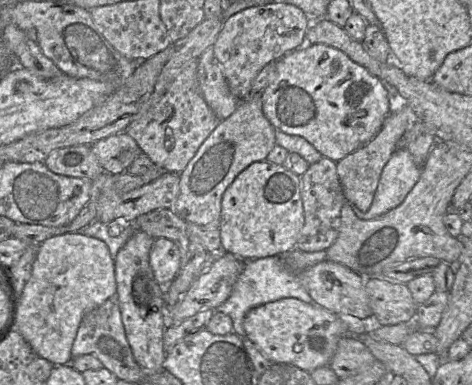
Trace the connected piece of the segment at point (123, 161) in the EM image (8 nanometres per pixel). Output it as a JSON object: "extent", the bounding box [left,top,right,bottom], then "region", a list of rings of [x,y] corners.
{"extent":[90,132,142,174],"region":[[[126,132],[110,135],[90,145],[103,172],[120,174],[139,156],[142,151]]]}

